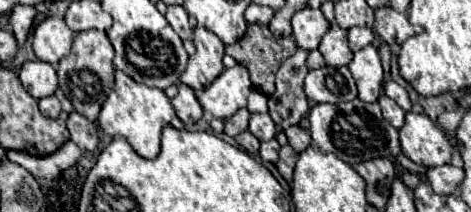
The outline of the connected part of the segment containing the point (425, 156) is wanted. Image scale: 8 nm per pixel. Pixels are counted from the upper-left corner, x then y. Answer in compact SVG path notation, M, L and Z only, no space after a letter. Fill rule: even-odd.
M406 113L406 123L400 129L400 145L406 157L424 167L446 165L454 153L446 133L426 113Z

